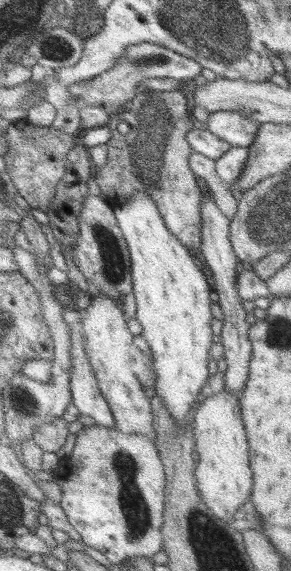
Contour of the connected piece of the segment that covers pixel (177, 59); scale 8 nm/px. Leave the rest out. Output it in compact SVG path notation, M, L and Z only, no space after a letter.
M150 43L132 44L124 49L124 55L112 68L88 79L84 83L68 85L69 96L78 108L99 107L108 114L114 114L127 107L136 96L135 88L150 78L166 78L177 81L194 79L202 72L200 64L192 58L186 58L178 52L172 52L163 46Z

